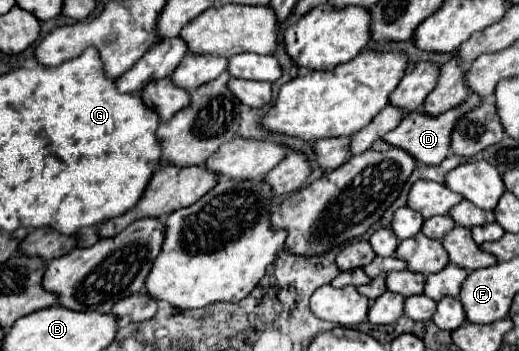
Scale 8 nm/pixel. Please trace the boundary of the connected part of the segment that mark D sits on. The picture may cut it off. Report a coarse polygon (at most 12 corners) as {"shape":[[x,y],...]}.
{"shape":[[482,96],[442,116],[410,112],[384,136],[422,164],[450,152],[458,118],[478,108]]}

